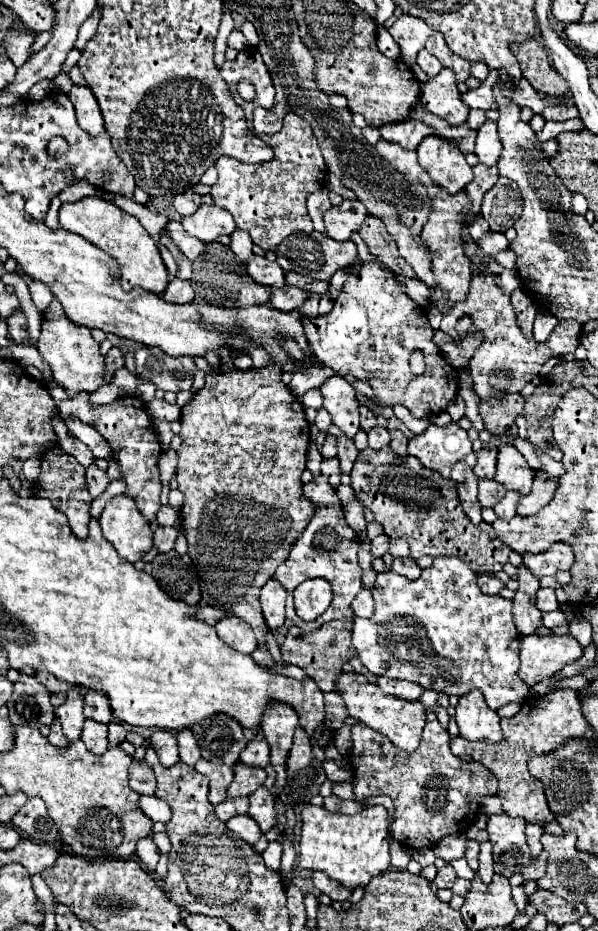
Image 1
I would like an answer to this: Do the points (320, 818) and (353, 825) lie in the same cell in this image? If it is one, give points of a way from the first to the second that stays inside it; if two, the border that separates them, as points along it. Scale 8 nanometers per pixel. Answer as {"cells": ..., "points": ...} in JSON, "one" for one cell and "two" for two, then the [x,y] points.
{"cells":"one","points":[[337,822]]}

